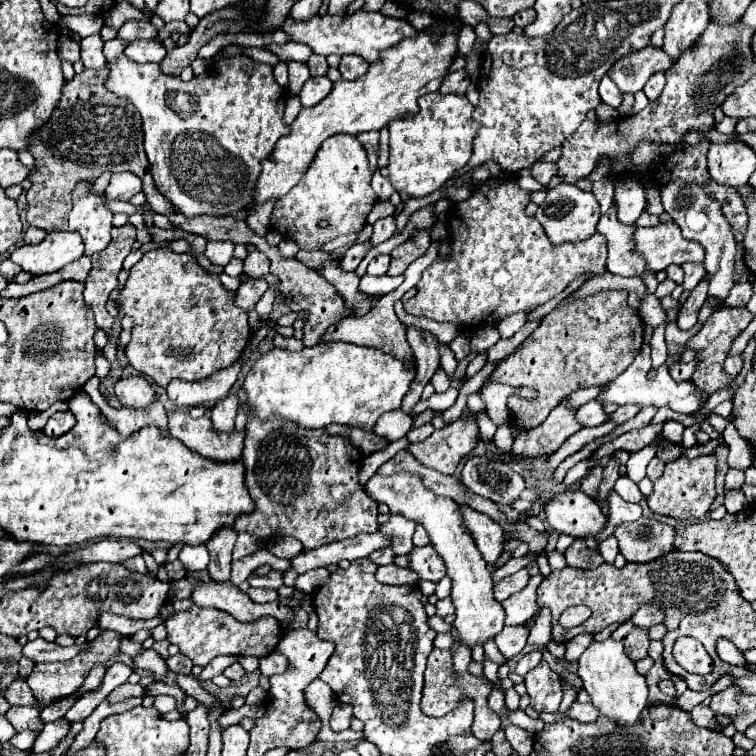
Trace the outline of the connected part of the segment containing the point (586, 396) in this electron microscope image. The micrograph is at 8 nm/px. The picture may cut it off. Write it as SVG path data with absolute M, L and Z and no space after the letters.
M590 387L578 389L569 395L567 401L571 404L572 408L577 409L582 404L595 400L600 392L600 388L601 387Z

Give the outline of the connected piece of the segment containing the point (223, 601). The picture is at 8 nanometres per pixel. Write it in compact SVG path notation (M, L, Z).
M198 582L192 590L192 602L202 608L224 610L240 622L252 622L260 616L274 616L280 624L290 622L292 610L282 604L258 604L240 592L232 582Z

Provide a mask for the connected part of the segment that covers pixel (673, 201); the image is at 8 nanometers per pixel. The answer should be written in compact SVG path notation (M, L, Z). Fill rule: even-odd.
M670 182L662 188L662 206L664 210L674 218L674 222L680 226L682 234L688 240L694 240L704 246L706 250L706 272L710 272L708 280L708 296L726 300L732 286L734 286L734 254L736 254L736 240L732 236L732 228L726 222L724 214L720 212L720 204L704 194L702 188L696 184L684 184L684 182Z

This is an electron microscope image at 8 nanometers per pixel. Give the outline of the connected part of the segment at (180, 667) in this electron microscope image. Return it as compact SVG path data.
M176 654L176 656L168 656L168 660L166 660L166 664L168 664L168 668L170 670L174 670L176 674L190 674L190 670L192 670L192 660L190 658L186 658L184 654Z

